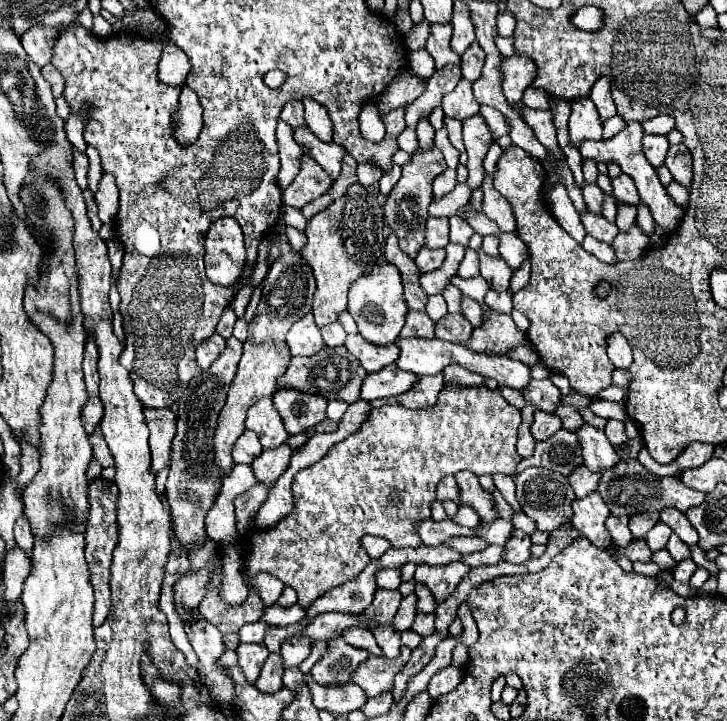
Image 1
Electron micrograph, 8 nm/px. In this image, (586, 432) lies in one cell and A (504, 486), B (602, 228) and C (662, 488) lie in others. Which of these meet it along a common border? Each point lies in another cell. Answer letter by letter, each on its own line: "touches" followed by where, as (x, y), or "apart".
A: apart
B: apart
C: touches (611, 468)

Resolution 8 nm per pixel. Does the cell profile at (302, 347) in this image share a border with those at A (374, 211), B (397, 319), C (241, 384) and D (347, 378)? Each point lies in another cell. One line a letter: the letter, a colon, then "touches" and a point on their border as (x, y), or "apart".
A: touches (314, 321)
B: apart
C: touches (288, 332)
D: touches (309, 355)

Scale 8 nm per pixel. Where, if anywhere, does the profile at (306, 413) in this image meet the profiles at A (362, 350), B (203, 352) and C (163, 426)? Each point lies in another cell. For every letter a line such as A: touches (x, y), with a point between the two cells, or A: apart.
A: apart
B: apart
C: apart

